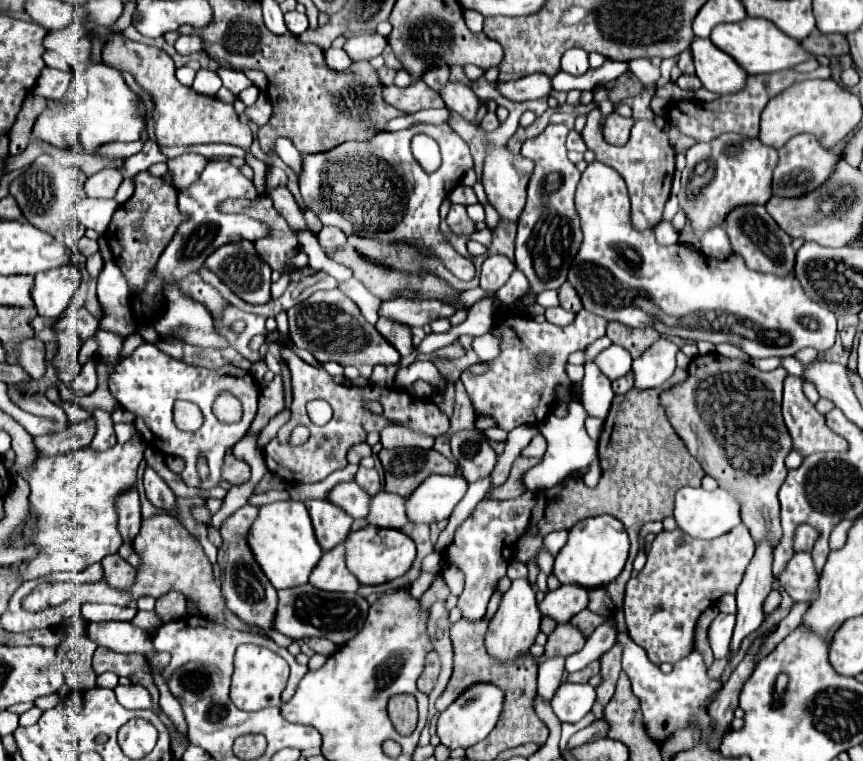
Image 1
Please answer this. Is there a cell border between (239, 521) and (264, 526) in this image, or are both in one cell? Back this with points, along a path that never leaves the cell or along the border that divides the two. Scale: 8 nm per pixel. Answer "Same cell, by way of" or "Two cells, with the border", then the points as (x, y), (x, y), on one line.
Two cells, with the border (258, 508), (257, 518), (247, 533), (247, 545), (251, 548), (255, 561), (263, 570), (271, 585), (278, 590)

